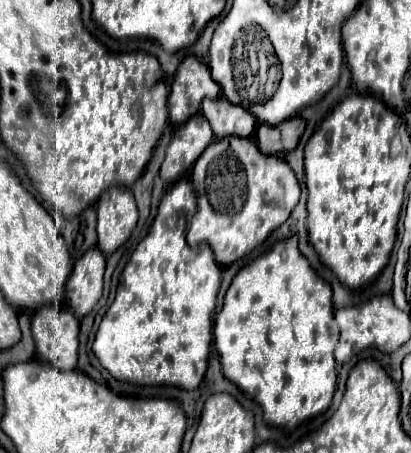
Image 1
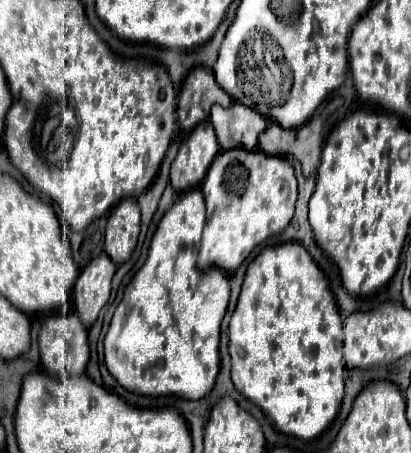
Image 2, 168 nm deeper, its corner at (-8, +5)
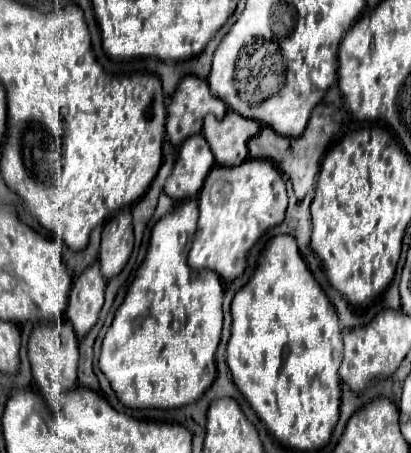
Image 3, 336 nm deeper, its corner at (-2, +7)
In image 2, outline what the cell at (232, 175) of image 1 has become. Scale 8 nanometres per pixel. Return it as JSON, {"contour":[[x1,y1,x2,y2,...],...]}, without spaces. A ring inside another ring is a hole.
{"contour":[[226,150,216,156,216,162,212,162,212,170,208,170,208,178,204,178,202,182,202,194,206,200,206,226,196,266,202,272,208,268,234,272,260,242,264,242,268,236,284,232,284,228,290,224,294,216,298,188,294,168,284,156,270,156,262,150]]}

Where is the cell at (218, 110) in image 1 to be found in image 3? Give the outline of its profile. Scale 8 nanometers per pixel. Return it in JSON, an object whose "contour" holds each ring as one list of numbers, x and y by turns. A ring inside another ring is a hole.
{"contour":[[228,110,222,120,208,114,204,118,202,132,218,166,238,166,248,158,246,142,260,132,260,124,256,120,238,116,234,110]]}

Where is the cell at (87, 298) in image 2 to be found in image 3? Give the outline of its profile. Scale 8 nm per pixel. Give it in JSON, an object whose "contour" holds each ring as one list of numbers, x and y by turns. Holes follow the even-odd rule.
{"contour":[[92,262,74,280,66,316,72,322,78,338,84,338,86,332,96,324,104,304,104,290,106,290,106,280,98,268,98,262]]}

